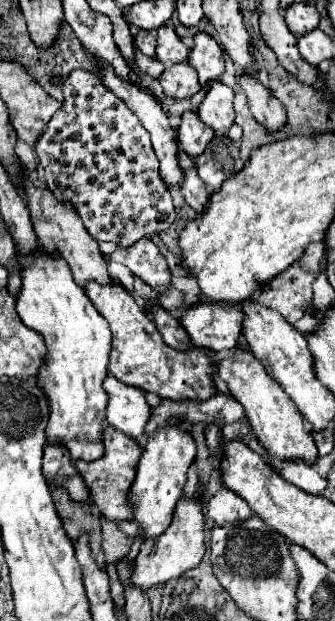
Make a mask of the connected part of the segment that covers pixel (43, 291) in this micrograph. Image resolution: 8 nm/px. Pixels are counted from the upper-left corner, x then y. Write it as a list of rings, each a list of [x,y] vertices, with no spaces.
[[[38,246],[34,254],[18,254],[16,258],[22,268],[22,286],[16,294],[16,310],[28,328],[34,328],[38,334],[44,336],[44,344],[46,344],[44,364],[38,372],[38,388],[46,394],[50,404],[50,422],[46,428],[48,442],[64,444],[70,452],[72,462],[76,462],[78,458],[96,460],[104,454],[100,424],[106,418],[106,402],[108,402],[106,392],[102,388],[102,382],[108,376],[106,366],[108,366],[108,354],[112,342],[108,322],[98,314],[98,310],[94,308],[86,292],[74,282],[68,264],[62,260],[58,252],[50,254],[42,246]]]

